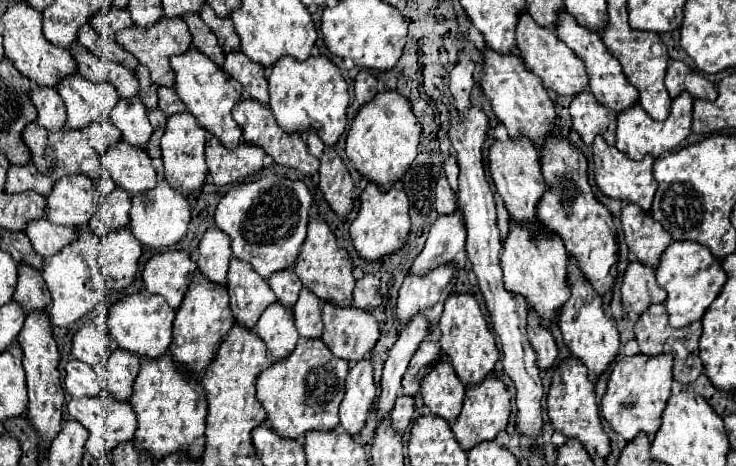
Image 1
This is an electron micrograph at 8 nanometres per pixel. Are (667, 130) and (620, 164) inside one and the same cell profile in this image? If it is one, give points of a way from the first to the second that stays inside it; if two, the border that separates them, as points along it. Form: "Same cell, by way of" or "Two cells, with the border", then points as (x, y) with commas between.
Two cells, with the border (614, 145), (633, 160), (642, 160), (646, 155), (653, 155), (656, 159)

